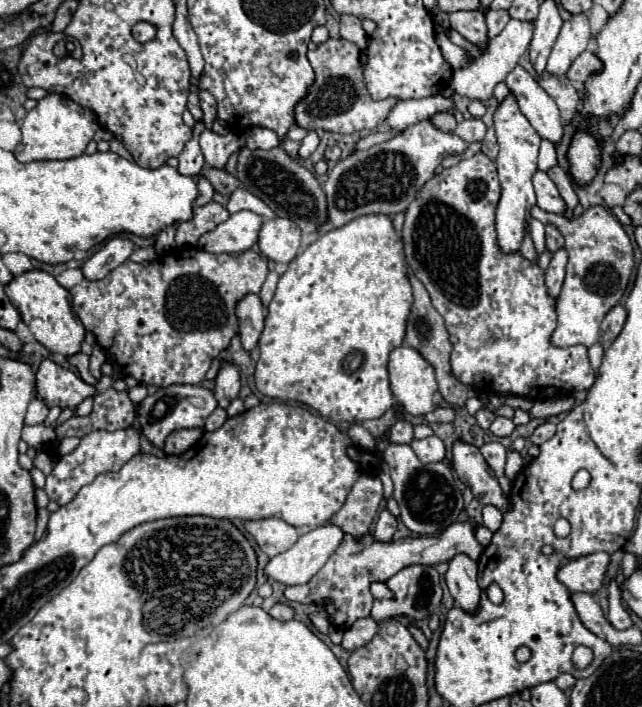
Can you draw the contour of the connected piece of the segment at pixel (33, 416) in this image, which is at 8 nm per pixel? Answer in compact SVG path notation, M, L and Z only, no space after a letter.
M32 398L28 404L28 412L26 412L26 424L42 424L48 416L48 406L42 398Z

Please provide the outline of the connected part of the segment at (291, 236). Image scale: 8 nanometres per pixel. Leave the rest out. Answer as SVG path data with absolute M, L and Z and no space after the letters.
M288 218L266 220L258 236L258 246L268 260L288 264L300 250L300 228Z

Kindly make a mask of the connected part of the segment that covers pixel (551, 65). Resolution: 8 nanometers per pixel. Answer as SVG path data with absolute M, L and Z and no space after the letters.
M574 14L568 22L564 22L558 40L552 48L552 54L548 58L546 72L550 74L564 74L570 64L586 50L590 42L590 20L586 14Z

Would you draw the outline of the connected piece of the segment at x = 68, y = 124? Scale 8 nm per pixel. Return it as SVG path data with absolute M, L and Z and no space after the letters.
M48 94L42 98L22 122L22 142L14 150L18 162L34 160L68 160L84 154L88 142L98 130L98 120L92 110L82 108L62 94Z

